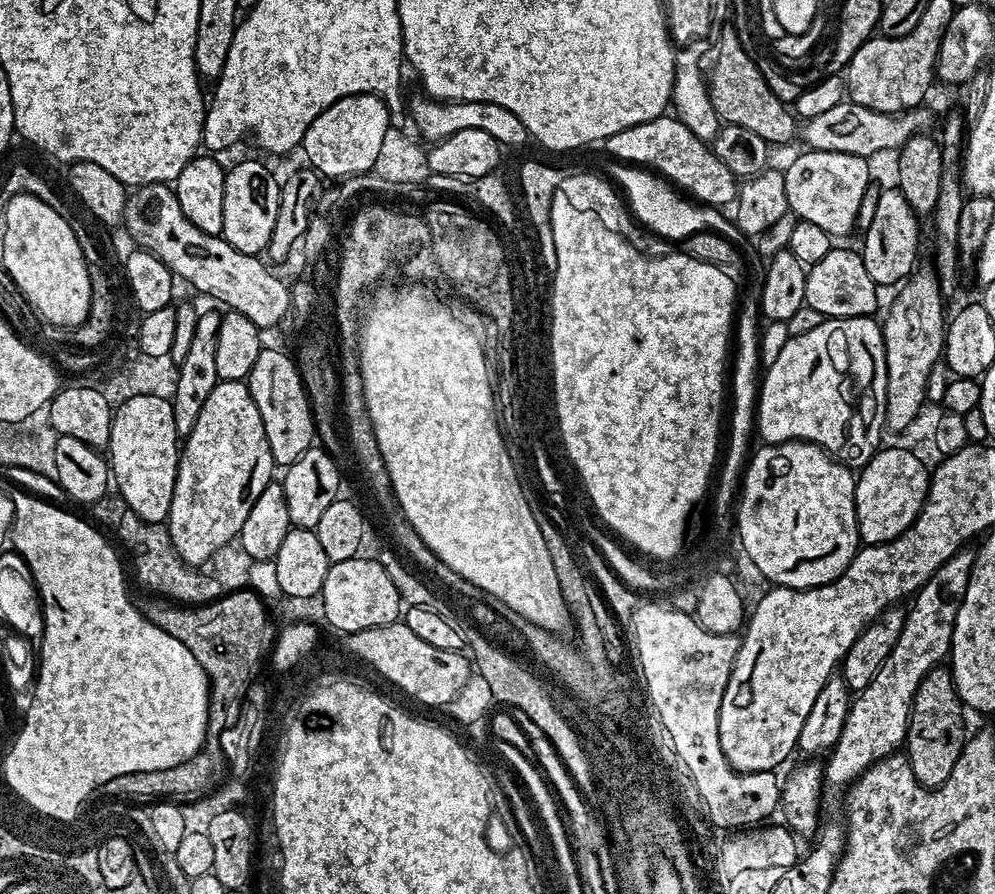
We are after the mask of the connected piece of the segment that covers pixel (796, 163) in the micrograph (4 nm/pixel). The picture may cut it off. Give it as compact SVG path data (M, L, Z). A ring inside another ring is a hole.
M804 150L783 169L786 182L786 198L793 217L814 222L814 226L826 230L834 238L848 236L857 227L856 218L862 196L870 183L869 161L862 156L822 150Z

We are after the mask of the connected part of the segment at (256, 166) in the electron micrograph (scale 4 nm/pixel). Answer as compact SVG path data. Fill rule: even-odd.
M240 160L233 168L229 167L224 174L222 190L222 230L220 235L234 250L242 250L242 254L260 256L265 251L274 234L274 222L278 222L278 202L280 201L281 181L260 160Z

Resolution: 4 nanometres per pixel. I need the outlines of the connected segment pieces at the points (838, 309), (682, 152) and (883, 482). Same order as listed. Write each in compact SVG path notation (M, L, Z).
M834 246L822 262L811 265L806 272L806 294L804 303L807 307L818 310L825 318L841 320L855 316L872 316L876 308L878 286L866 270L866 262L859 251L851 252L848 248Z
M665 114L650 122L638 122L626 130L618 130L606 141L606 148L613 161L627 165L643 166L683 190L693 201L702 205L731 205L738 191L738 177L713 154L705 141L699 140L675 115Z
M899 446L881 447L856 477L856 517L860 539L865 545L884 544L898 538L918 518L928 496L930 469Z

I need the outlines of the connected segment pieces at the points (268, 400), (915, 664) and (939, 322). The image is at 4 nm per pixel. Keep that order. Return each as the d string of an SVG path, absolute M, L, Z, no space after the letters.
M261 347L258 362L254 362L254 370L250 370L247 386L254 398L254 406L258 406L258 414L262 414L262 426L266 426L266 442L270 442L270 454L277 465L293 464L307 448L313 447L314 433L311 418L311 406L300 380L299 370L295 359L276 348Z
M961 550L942 562L938 570L934 570L926 583L916 591L911 597L912 609L909 607L904 614L904 625L902 634L898 634L898 642L894 642L894 650L882 666L875 672L869 686L862 688L851 701L850 708L845 718L842 732L827 755L827 762L824 762L825 783L832 786L842 786L842 788L851 785L853 780L861 775L866 769L882 757L893 755L905 743L907 739L909 714L912 710L912 699L917 693L918 686L921 685L922 678L929 673L930 669L937 667L940 660L949 655L952 651L952 635L954 634L954 622L958 618L958 606L962 606L962 598L968 593L968 583L972 567L976 564L976 552L970 550Z
M917 267L899 285L896 297L882 319L884 353L886 354L886 410L884 423L887 431L899 434L910 426L918 410L926 402L928 379L941 363L944 354L946 298L940 293L940 280L931 267Z

